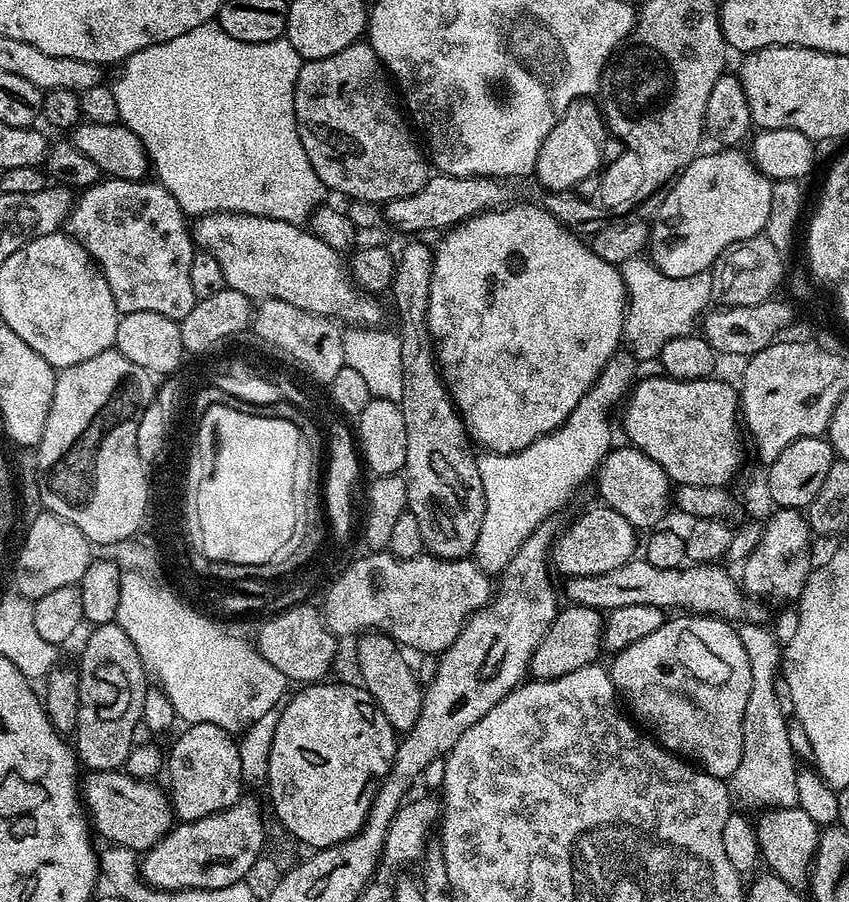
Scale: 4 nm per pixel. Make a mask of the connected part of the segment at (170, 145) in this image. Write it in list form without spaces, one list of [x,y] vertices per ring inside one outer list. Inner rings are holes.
[[[209,22],[202,26],[194,26],[194,30],[186,30],[186,34],[178,34],[178,38],[170,38],[170,42],[158,42],[154,46],[146,46],[133,56],[123,61],[119,69],[120,77],[111,81],[114,102],[118,106],[119,123],[125,124],[142,142],[150,161],[151,171],[156,172],[155,179],[170,194],[174,194],[174,202],[178,202],[185,217],[199,218],[208,212],[241,212],[262,218],[275,220],[299,221],[300,200],[312,200],[315,196],[325,195],[324,183],[314,174],[314,166],[310,166],[310,158],[306,158],[306,150],[300,141],[296,115],[294,114],[294,86],[298,82],[298,70],[301,66],[300,55],[286,38],[270,42],[238,42],[232,40],[230,34],[220,29],[219,23]]]

